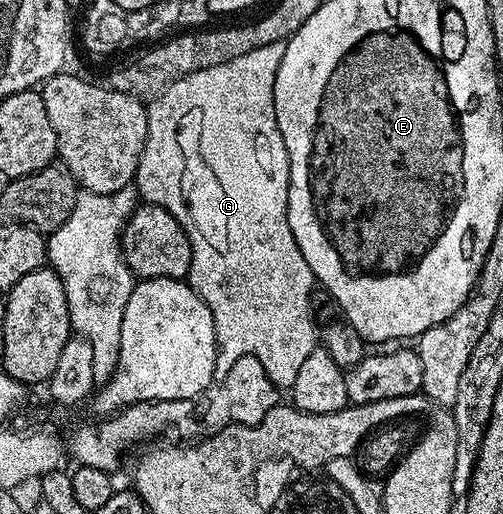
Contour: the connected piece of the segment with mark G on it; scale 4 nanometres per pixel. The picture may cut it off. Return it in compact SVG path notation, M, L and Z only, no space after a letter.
M272 42L272 43L271 43L271 44L269 44L269 45L268 45L268 46L260 46L260 50L248 50L248 54L240 54L240 58L232 58L232 59L231 59L231 60L229 60L229 61L228 61L228 62L220 62L220 63L219 63L219 64L217 64L217 65L216 65L216 66L208 66L208 67L207 67L207 68L205 68L205 69L204 69L204 70L196 70L196 71L195 71L195 72L193 72L193 73L192 73L192 74L188 74L188 75L187 75L187 76L185 76L185 77L184 77L184 78L180 78L180 79L179 79L179 80L177 80L177 81L176 81L176 82L175 82L175 84L170 84L170 85L169 85L169 86L168 86L168 87L166 87L166 89L164 89L164 90L163 90L163 91L162 91L162 93L161 93L161 94L160 94L160 95L158 95L158 96L156 96L156 97L153 97L153 99L151 99L151 100L150 100L150 101L149 101L149 104L148 104L148 107L147 107L147 110L146 110L146 117L147 117L147 118L148 118L148 134L147 134L147 135L146 135L146 145L145 145L145 146L144 146L144 150L143 150L143 151L142 151L142 157L141 157L141 158L140 158L140 162L139 162L139 163L138 163L138 175L137 175L137 177L136 177L136 187L137 187L137 189L138 189L138 195L139 195L139 197L141 197L141 199L142 199L142 200L143 200L143 201L145 201L145 203L148 203L148 204L155 204L155 205L156 205L156 206L160 206L160 207L161 207L161 208L163 208L163 209L164 209L164 210L168 210L168 214L172 214L172 215L173 215L173 216L174 216L174 217L175 217L175 218L176 218L176 222L180 222L180 226L184 226L184 234L188 234L188 242L189 242L189 243L190 243L190 245L191 245L191 246L192 246L192 266L191 266L191 267L190 267L190 275L189 275L189 277L188 277L188 282L189 282L189 283L190 283L190 285L191 285L191 286L192 286L192 290L196 290L196 294L200 294L200 298L201 298L201 299L202 299L202 300L203 300L203 302L205 302L205 303L206 303L206 305L207 305L207 306L208 306L208 310L212 310L212 318L213 318L213 319L214 319L214 325L215 325L215 326L216 326L216 346L217 346L217 347L218 347L218 353L217 353L217 354L216 354L216 373L218 373L218 374L224 374L224 373L226 373L226 372L227 372L227 371L228 371L228 370L232 370L232 366L233 366L233 365L234 365L234 363L236 363L236 361L238 361L238 360L239 360L239 359L240 359L240 358L244 358L244 357L245 357L245 356L255 356L255 357L256 357L256 359L257 359L257 360L258 360L258 361L259 361L259 362L260 362L260 366L264 366L264 370L265 370L265 371L266 371L266 373L267 373L267 374L268 374L268 378L272 378L272 382L273 382L273 383L274 383L274 384L275 384L275 385L276 385L276 386L277 386L277 388L278 388L278 389L280 389L280 390L290 390L290 389L293 389L293 386L294 386L294 383L295 383L295 382L296 382L296 373L298 373L298 372L299 372L299 370L300 370L300 365L301 365L301 364L303 364L303 362L305 362L305 361L306 361L306 360L307 360L307 358L308 358L308 354L312 354L312 350L313 350L313 349L314 349L314 347L316 347L316 345L317 345L317 344L318 344L318 343L319 343L319 340L320 340L320 336L319 336L319 333L318 333L318 332L317 332L317 331L316 331L316 320L315 320L315 317L314 317L314 316L313 316L313 315L312 315L312 310L311 310L311 314L310 314L310 295L312 295L312 294L313 294L313 292L314 292L314 288L315 288L315 289L316 289L316 281L315 281L315 278L314 278L314 275L313 275L313 274L312 274L312 270L311 270L311 269L310 269L310 267L309 267L309 266L308 266L308 262L304 262L304 254L300 254L300 246L296 246L296 238L294 238L294 237L293 237L293 236L292 236L292 226L288 226L288 186L289 186L289 185L290 185L290 163L289 163L289 162L288 162L288 150L287 150L287 149L286 149L286 147L285 147L285 146L284 146L284 138L283 138L283 137L282 137L282 135L281 135L281 134L280 134L280 130L279 130L279 129L278 129L278 127L277 127L277 126L276 126L276 110L275 110L275 109L274 109L274 83L275 83L275 82L276 82L276 70L280 70L280 62L281 62L281 61L282 61L282 60L283 60L283 58L284 58L284 50L285 50L285 49L286 49L286 46L285 46L285 43L283 43L283 42Z

